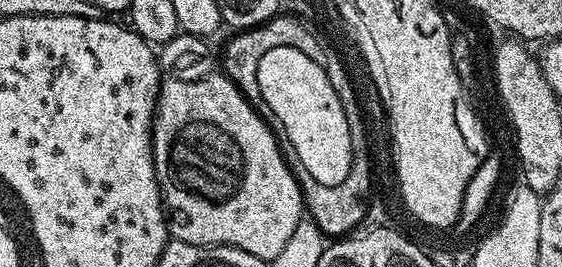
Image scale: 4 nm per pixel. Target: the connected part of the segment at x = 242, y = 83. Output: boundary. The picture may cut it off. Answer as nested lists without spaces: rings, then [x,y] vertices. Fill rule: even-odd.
[[[250,29],[240,30],[227,44],[223,47],[223,59],[221,55],[221,71],[226,75],[232,83],[238,87],[239,91],[247,98],[248,103],[259,103],[259,108],[255,110],[262,118],[263,124],[271,131],[271,136],[278,143],[280,151],[283,153],[283,159],[287,163],[287,167],[291,170],[291,174],[295,176],[299,182],[299,189],[303,193],[303,199],[311,199],[308,207],[315,207],[315,211],[311,215],[319,215],[319,220],[315,223],[318,225],[320,232],[324,236],[343,237],[343,227],[347,227],[354,232],[360,224],[364,222],[367,213],[369,200],[373,195],[373,187],[355,187],[355,199],[351,199],[351,187],[343,187],[337,185],[330,187],[329,185],[321,185],[321,181],[313,181],[313,177],[309,174],[309,169],[305,169],[305,165],[301,165],[301,157],[297,157],[297,149],[293,149],[293,141],[289,141],[289,137],[285,133],[285,125],[281,125],[277,121],[277,113],[267,111],[267,107],[263,107],[261,97],[261,89],[257,85],[257,65],[261,61],[261,57],[265,57],[265,49],[268,47],[257,47],[255,37],[257,33],[251,32]],[[351,211],[355,211],[355,215],[351,215]]]

